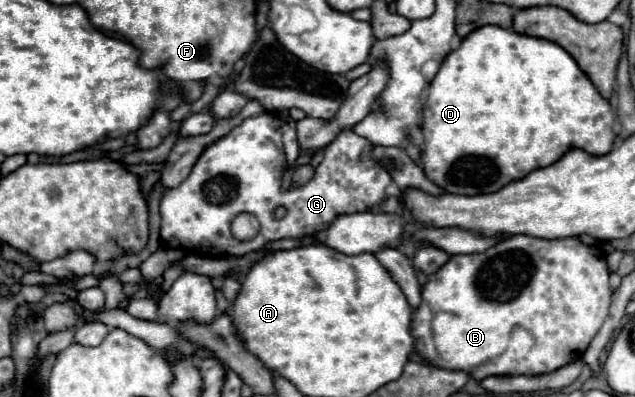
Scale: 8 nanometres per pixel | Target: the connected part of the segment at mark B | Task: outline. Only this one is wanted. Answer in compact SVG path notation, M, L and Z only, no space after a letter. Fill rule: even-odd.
M509 235L495 247L487 249L485 253L473 253L473 255L453 255L449 261L433 273L433 277L427 281L423 287L423 299L419 309L415 309L413 317L413 337L421 339L417 345L417 351L431 361L433 365L439 365L443 369L459 369L469 373L475 379L485 379L489 375L541 375L541 373L551 373L575 359L579 359L585 349L589 347L591 339L595 333L601 329L609 303L611 303L611 287L609 287L609 269L607 269L607 259L605 251L597 245L583 245L577 237L565 237L565 239L539 239L531 235Z

